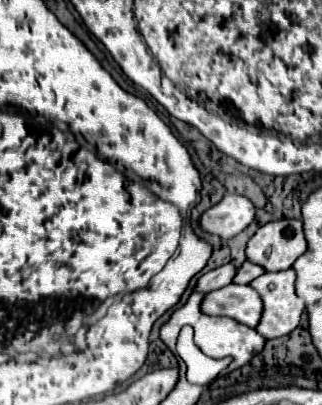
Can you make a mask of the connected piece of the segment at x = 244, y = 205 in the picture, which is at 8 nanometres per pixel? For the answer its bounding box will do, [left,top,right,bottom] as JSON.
[201,193,255,241]

